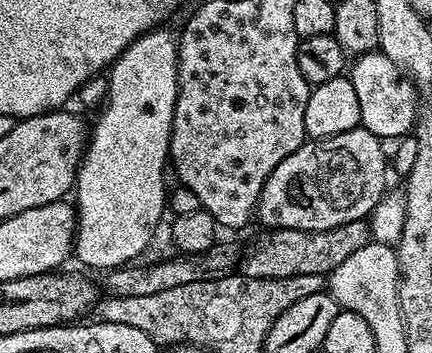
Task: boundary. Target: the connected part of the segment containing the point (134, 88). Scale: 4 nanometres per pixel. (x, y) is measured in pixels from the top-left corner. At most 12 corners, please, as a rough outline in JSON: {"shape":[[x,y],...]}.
{"shape":[[139,35],[76,174],[74,255],[139,260],[166,214],[178,39]]}

